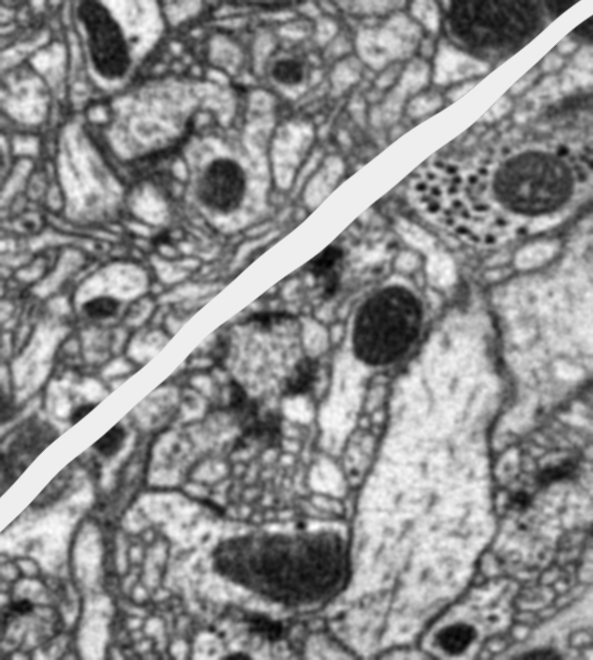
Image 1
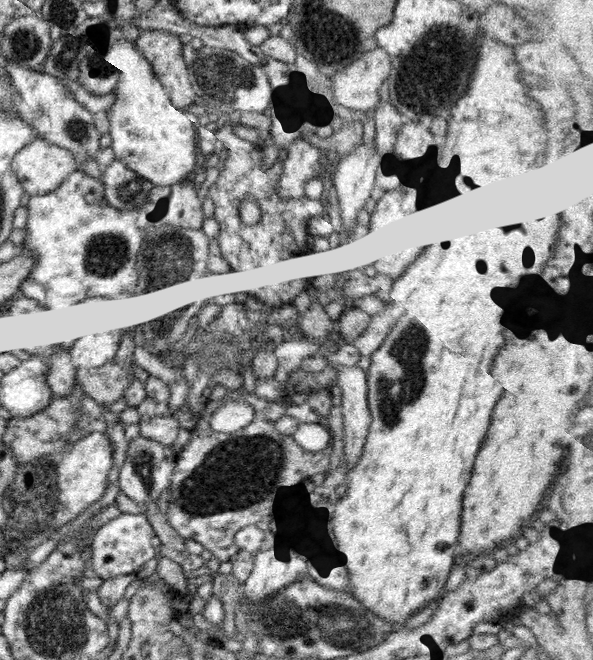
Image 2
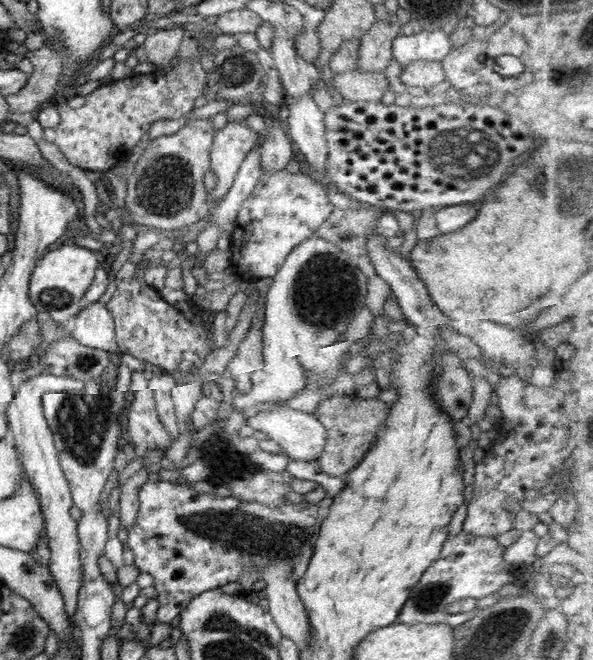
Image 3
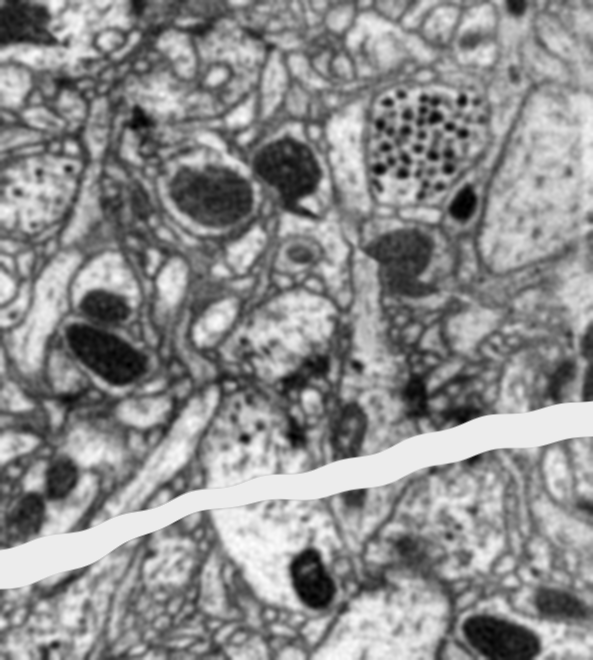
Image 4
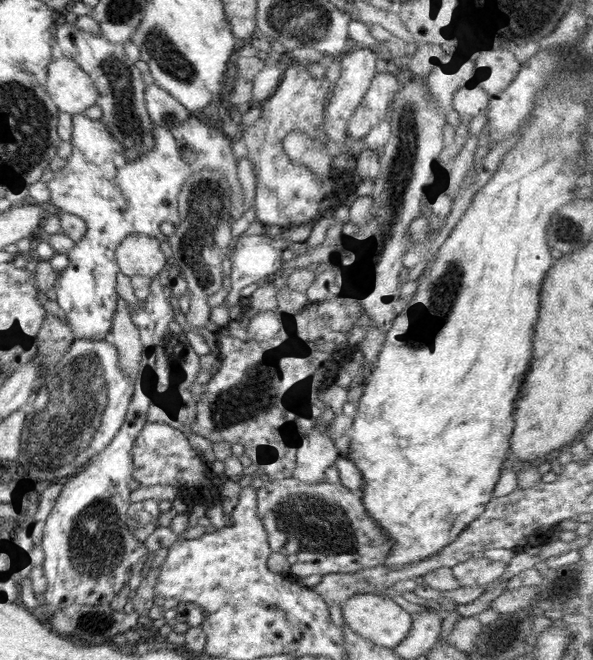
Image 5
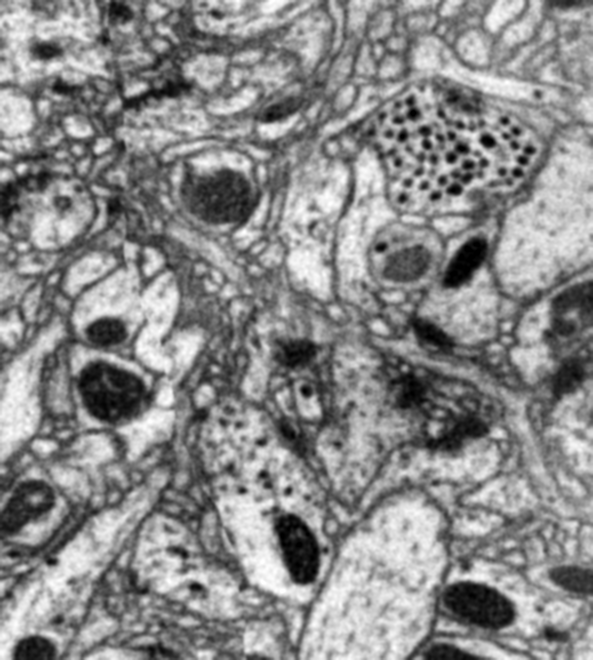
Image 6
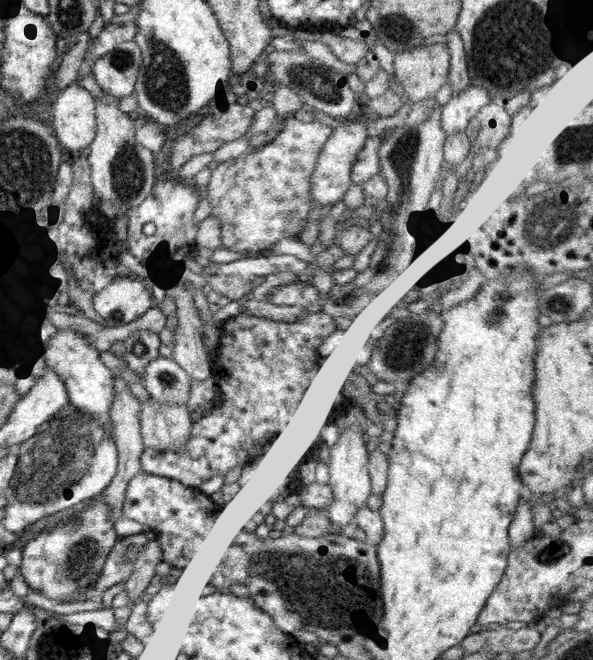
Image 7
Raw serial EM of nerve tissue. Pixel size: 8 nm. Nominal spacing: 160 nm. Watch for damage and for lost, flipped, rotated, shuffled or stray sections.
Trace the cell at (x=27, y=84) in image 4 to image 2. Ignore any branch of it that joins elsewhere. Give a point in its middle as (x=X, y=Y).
(x=40, y=167)

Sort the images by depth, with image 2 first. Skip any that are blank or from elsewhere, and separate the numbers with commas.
2, 5, 7, 1, 3, 6, 4

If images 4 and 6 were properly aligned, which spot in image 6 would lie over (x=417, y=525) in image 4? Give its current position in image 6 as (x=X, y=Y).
(x=403, y=491)

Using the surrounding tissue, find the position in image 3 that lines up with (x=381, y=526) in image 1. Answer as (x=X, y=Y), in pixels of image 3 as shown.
(x=361, y=503)

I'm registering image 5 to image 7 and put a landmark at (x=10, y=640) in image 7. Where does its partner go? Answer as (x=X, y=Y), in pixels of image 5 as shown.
(x=32, y=631)

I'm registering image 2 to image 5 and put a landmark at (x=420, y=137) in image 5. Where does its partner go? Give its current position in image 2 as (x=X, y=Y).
(x=338, y=199)

